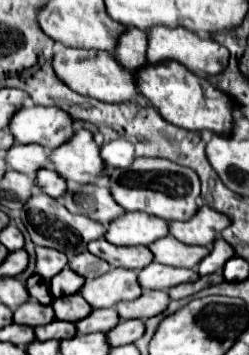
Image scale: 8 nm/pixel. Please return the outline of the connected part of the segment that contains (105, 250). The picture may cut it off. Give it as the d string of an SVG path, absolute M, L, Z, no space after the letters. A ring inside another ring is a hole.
M98 239L88 243L88 251L96 257L110 263L110 267L124 267L124 269L142 269L154 261L148 247L116 247L106 239Z

